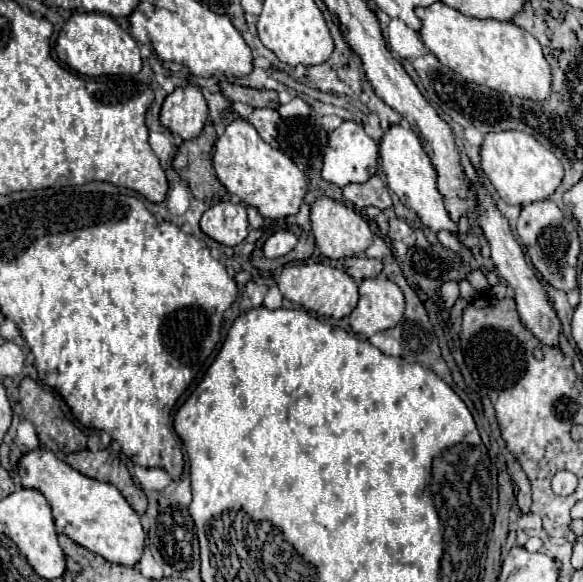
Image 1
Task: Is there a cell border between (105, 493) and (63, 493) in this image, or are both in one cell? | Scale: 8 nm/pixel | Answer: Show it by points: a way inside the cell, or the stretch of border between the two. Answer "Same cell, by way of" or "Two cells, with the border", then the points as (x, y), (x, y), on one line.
Same cell, by way of (74, 511), (62, 494)

